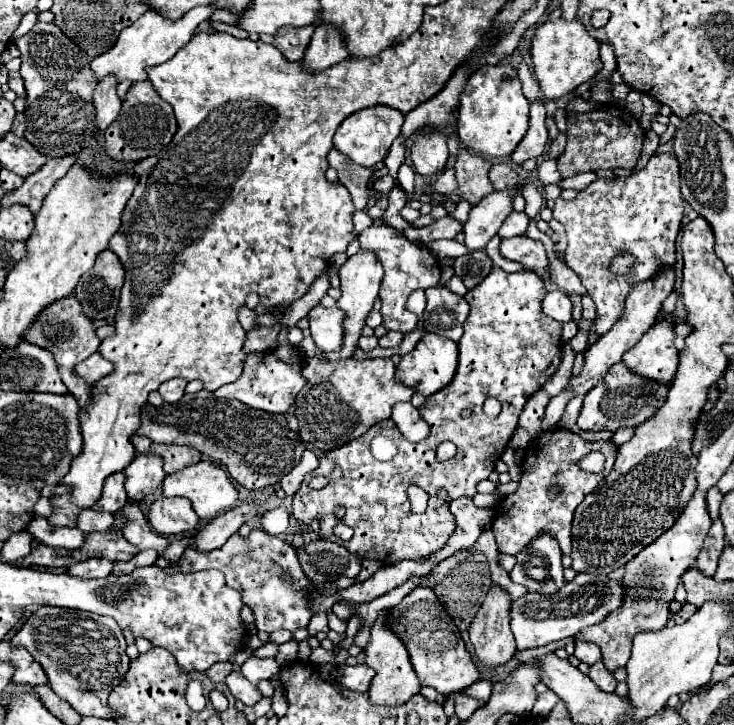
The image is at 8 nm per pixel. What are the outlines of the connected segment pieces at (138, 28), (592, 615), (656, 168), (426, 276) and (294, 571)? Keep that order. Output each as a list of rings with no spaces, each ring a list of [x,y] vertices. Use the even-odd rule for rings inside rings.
[[[211,3],[211,5],[205,5],[205,7],[195,7],[191,11],[187,11],[183,17],[179,17],[177,21],[171,21],[169,17],[157,13],[157,11],[147,11],[145,15],[141,15],[137,21],[133,21],[129,27],[125,27],[117,39],[117,43],[103,55],[95,57],[91,61],[91,69],[95,71],[97,79],[103,79],[105,75],[109,73],[115,73],[117,75],[117,81],[123,81],[123,79],[129,79],[133,83],[137,81],[145,81],[147,79],[147,73],[145,73],[145,67],[149,65],[161,65],[165,61],[169,61],[179,47],[185,47],[191,39],[191,35],[195,33],[195,29],[207,21],[213,11],[217,7]]]
[[[577,573],[577,577],[567,583],[555,595],[541,593],[525,593],[523,597],[511,601],[511,631],[517,637],[517,649],[527,647],[543,647],[551,641],[561,641],[573,637],[577,631],[603,621],[611,609],[619,607],[623,599],[621,581],[613,581],[609,577],[595,577],[589,573]]]
[[[655,153],[641,171],[629,177],[599,177],[587,189],[579,191],[573,201],[555,199],[553,217],[567,233],[565,263],[579,275],[597,305],[597,335],[607,333],[619,321],[625,299],[635,283],[649,281],[675,265],[675,237],[685,211],[679,183],[677,157],[673,153]],[[619,251],[629,251],[637,257],[637,265],[627,277],[615,277],[609,271],[609,261]]]
[[[387,225],[365,229],[363,233],[359,233],[359,241],[361,241],[363,249],[373,249],[377,253],[377,257],[385,269],[385,277],[381,281],[381,291],[379,291],[379,297],[383,301],[383,307],[381,307],[383,325],[391,331],[409,333],[411,329],[415,329],[419,317],[415,313],[411,313],[409,309],[405,309],[407,297],[415,289],[437,287],[439,273],[441,273],[439,259],[427,247],[411,243],[407,237],[397,235],[397,231],[393,227],[387,227]]]
[[[253,529],[247,539],[235,533],[233,537],[227,539],[227,543],[221,549],[213,549],[209,553],[191,553],[189,549],[185,549],[183,557],[171,567],[171,571],[177,571],[177,569],[223,571],[227,585],[237,587],[237,591],[241,591],[243,595],[243,603],[253,609],[259,631],[269,631],[269,633],[277,629],[295,631],[299,627],[307,627],[311,619],[311,609],[301,595],[301,589],[303,585],[307,585],[307,579],[303,577],[295,549],[283,539],[267,535],[261,529]]]

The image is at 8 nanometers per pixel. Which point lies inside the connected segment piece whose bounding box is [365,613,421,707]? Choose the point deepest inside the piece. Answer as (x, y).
(395, 682)

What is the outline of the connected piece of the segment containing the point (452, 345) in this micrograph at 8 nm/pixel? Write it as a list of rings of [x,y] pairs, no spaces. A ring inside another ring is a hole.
[[[425,333],[421,341],[415,345],[415,349],[401,357],[401,363],[397,365],[397,381],[415,389],[417,393],[429,397],[443,389],[455,375],[457,369],[457,343],[451,339],[443,339],[435,333]]]

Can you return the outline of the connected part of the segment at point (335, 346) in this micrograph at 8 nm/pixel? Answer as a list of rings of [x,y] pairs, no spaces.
[[[317,305],[309,311],[309,329],[311,329],[311,337],[315,339],[317,347],[321,351],[339,351],[343,347],[343,323],[345,323],[345,313],[339,309],[339,307],[323,307],[323,305]]]

